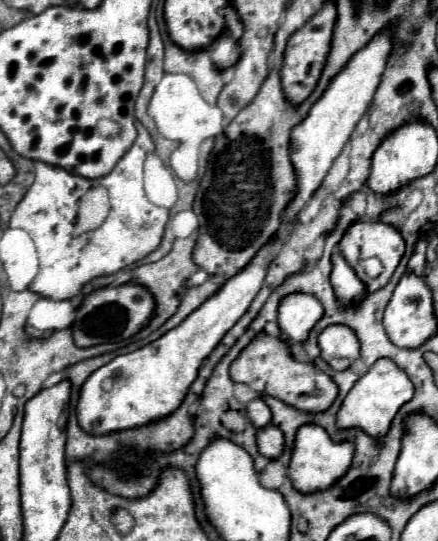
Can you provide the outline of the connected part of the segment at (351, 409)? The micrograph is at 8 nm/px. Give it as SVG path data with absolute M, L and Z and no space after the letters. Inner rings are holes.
M379 359L375 361L375 365L371 365L371 369L365 375L357 379L357 383L343 399L337 411L337 427L341 429L359 427L371 437L383 437L399 407L407 403L411 397L413 397L413 383L409 381L409 377L391 359Z

